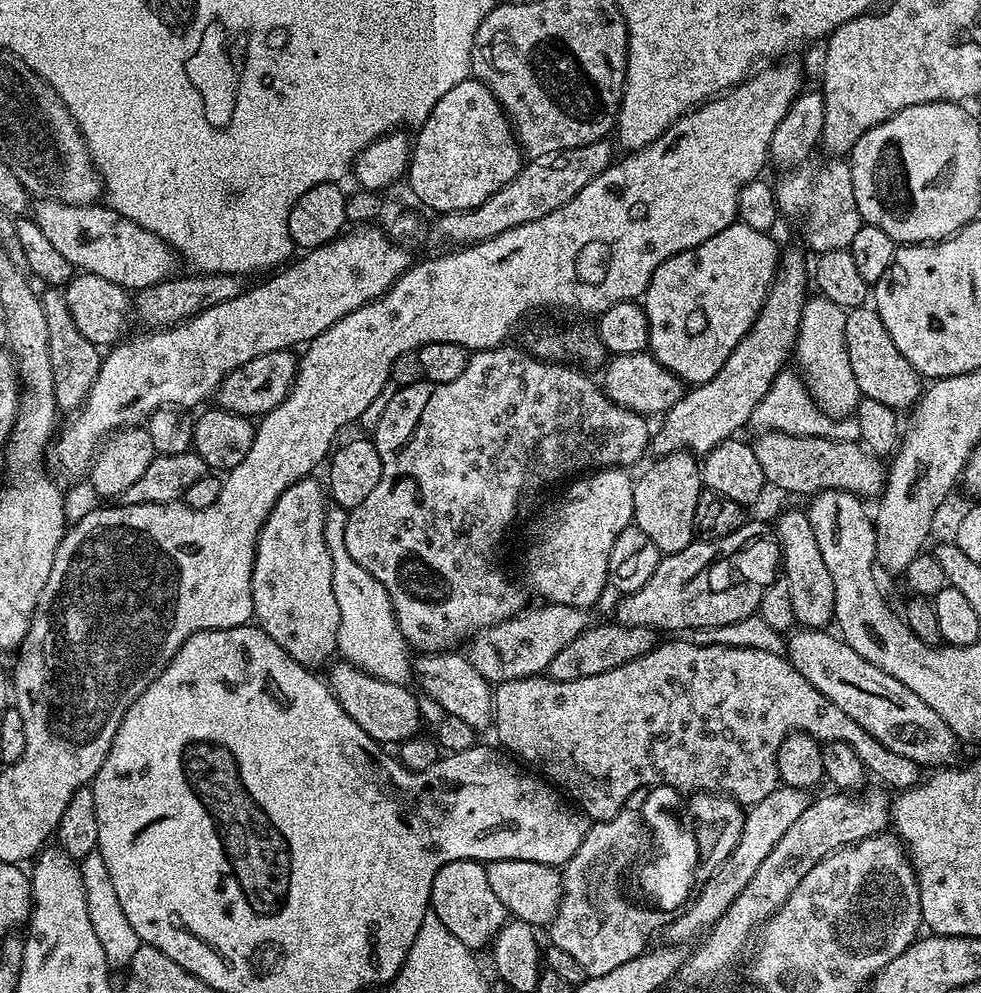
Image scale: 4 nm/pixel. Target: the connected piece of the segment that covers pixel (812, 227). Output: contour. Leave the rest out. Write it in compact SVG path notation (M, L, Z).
M828 158L817 168L805 167L793 171L778 188L778 208L788 216L804 219L804 240L819 254L830 250L851 249L854 234L858 234L861 218L858 202L854 202L854 178L852 166L844 158Z

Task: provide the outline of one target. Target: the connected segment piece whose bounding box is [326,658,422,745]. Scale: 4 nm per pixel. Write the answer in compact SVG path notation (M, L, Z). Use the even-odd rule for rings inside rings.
M343 658L337 659L327 672L326 683L342 710L346 710L346 714L350 714L350 718L354 718L354 722L358 722L358 726L362 726L362 730L366 730L377 744L405 740L421 731L420 702L417 693L411 692L411 687L374 678Z

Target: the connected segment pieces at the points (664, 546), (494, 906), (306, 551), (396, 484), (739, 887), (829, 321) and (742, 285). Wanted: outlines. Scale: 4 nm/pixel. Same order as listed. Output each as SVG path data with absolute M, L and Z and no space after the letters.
M685 450L682 452L671 452L665 456L653 459L653 464L645 470L641 476L637 475L634 480L634 514L632 519L634 521L635 527L642 530L642 534L646 534L646 538L650 538L650 542L654 542L654 546L658 546L658 550L662 554L667 554L669 552L677 552L678 550L686 550L686 546L690 546L697 539L698 533L696 530L696 523L694 522L694 510L698 510L698 498L702 491L702 468L698 463L697 457L693 453Z
M455 860L434 874L430 910L462 946L473 950L487 949L510 916L498 902L498 894L490 890L488 869L478 860Z
M309 478L294 482L282 493L278 502L274 502L274 510L270 510L258 534L252 571L255 623L266 634L270 634L270 638L274 638L274 642L278 642L278 646L282 646L282 650L290 654L290 658L297 660L302 667L313 670L320 670L320 667L323 669L338 652L336 643L340 619L338 618L338 602L334 598L330 552L326 550L324 537L325 511L326 492L321 481L319 484L316 478Z
M508 347L482 348L473 351L466 362L466 370L462 370L462 375L454 378L454 382L408 384L383 401L384 409L376 420L376 433L374 433L376 449L382 458L382 478L378 486L374 486L373 492L366 497L366 502L362 502L348 512L344 533L346 550L350 550L350 558L354 558L354 562L358 562L362 570L370 570L370 574L374 574L374 578L378 578L378 582L386 586L396 621L405 640L413 649L420 652L446 652L459 649L476 633L513 615L514 608L508 605L508 600L504 597L508 592L508 584L504 581L504 572L496 561L496 555L499 554L500 543L508 532L508 523L516 516L516 499L527 488L540 488L543 484L556 484L564 479L567 481L589 470L627 469L632 466L628 464L642 459L644 451L647 453L650 448L649 421L636 412L615 404L597 381L595 384L590 377L583 376L579 372L581 371L579 367L569 366L564 362L542 360L523 347L520 347L521 349Z
M777 786L766 798L762 798L762 802L751 805L745 811L741 838L733 853L726 858L726 862L722 862L722 866L718 866L713 876L703 881L704 889L695 893L696 901L694 898L667 925L666 933L668 932L672 939L669 941L673 945L687 945L687 940L692 940L695 936L703 937L709 928L716 925L718 918L722 918L726 910L730 910L730 902L734 902L734 898L738 898L738 894L746 890L750 878L754 878L754 873L758 871L758 866L762 866L770 850L774 850L775 844L782 839L782 834L786 834L787 828L804 813L809 802L810 796L805 789Z
M819 294L809 295L802 310L802 322L794 349L798 371L804 377L804 384L814 398L814 402L827 416L848 418L862 397L858 382L854 382L854 370L850 370L850 354L846 354L846 310L838 302Z
M737 222L714 238L666 258L654 270L642 297L650 330L648 348L685 385L710 382L758 318L780 263L781 249L772 238Z

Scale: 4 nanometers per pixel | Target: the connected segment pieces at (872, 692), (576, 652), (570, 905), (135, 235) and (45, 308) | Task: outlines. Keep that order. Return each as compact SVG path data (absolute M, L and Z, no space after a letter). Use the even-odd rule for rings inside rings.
M800 628L793 631L786 640L786 655L788 661L838 710L850 714L866 734L874 734L882 746L890 746L894 754L903 754L915 764L921 766L948 766L953 763L956 751L962 748L961 741L955 734L914 694L914 690L902 686L898 678L890 678L886 670L878 670L874 662L866 662L858 650L851 648L843 638L828 630L815 628Z
M609 622L596 624L584 629L569 642L554 658L550 658L546 675L552 680L573 680L574 678L590 678L594 674L606 674L606 670L614 670L614 666L622 666L626 662L634 662L658 643L658 632L646 626L626 626Z
M625 810L609 820L595 821L582 838L582 846L562 868L563 906L552 919L550 944L574 954L588 977L606 974L606 970L642 955L649 947L648 939L678 912L674 905L662 901L659 893L635 888L638 868L651 856L652 838L641 817L632 812Z
M37 199L34 212L35 208L37 226L42 234L46 234L46 239L66 257L66 262L72 264L73 269L98 274L98 278L106 278L106 282L114 282L129 290L160 284L177 271L177 253L167 242L103 203L67 204L57 200Z
M48 286L39 293L42 302L42 314L46 314L46 331L50 337L50 370L54 374L54 398L56 407L61 413L72 414L83 405L90 394L90 386L94 386L94 378L98 378L98 370L102 359L101 349L74 322L74 314L70 314L70 306L66 306L63 291L56 286Z

